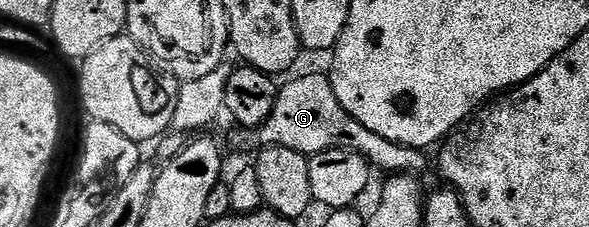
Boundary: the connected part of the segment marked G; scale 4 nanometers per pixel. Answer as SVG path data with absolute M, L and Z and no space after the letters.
M329 74L302 75L291 83L282 83L278 88L276 103L272 113L253 132L254 139L262 147L283 147L304 156L315 155L333 147L343 147L364 156L371 168L378 167L385 173L409 173L421 176L426 167L425 150L409 147L403 143L393 143L360 125L340 105L330 84Z

